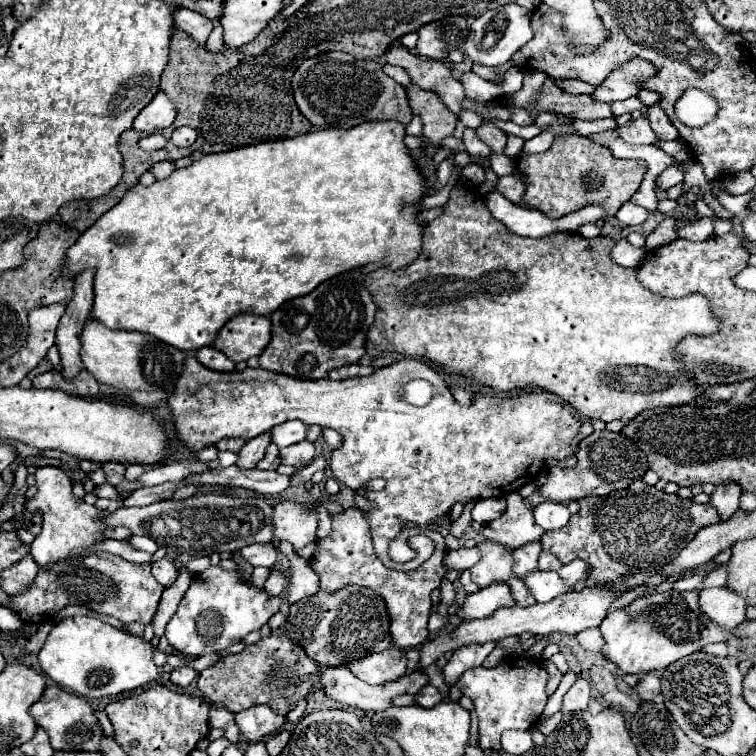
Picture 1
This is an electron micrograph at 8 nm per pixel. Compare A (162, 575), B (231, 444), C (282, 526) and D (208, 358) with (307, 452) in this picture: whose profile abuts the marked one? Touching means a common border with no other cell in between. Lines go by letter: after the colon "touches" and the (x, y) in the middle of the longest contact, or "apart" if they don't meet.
A: apart
B: apart
C: apart
D: apart

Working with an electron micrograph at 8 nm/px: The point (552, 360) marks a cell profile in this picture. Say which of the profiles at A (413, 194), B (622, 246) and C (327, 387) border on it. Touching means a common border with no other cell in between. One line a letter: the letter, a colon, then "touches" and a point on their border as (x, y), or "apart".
A: touches (415, 259)
B: touches (617, 263)
C: touches (425, 362)

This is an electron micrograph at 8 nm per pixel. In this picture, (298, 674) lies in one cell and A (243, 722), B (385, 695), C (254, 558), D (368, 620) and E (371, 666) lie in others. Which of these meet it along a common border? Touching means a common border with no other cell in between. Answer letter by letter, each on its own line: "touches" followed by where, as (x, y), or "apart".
A: touches (262, 704)
B: touches (317, 677)
C: apart
D: touches (301, 647)
E: apart

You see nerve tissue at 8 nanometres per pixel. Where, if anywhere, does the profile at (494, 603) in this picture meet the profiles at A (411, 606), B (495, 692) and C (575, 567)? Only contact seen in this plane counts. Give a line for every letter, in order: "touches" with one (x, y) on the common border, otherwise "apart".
A: apart
B: apart
C: apart

